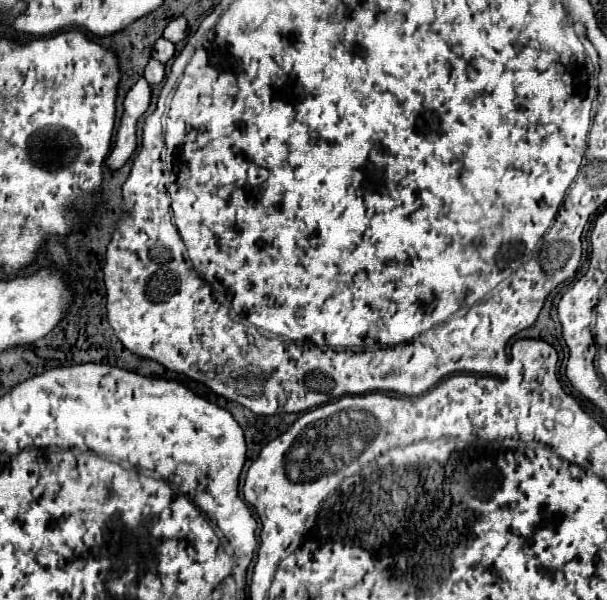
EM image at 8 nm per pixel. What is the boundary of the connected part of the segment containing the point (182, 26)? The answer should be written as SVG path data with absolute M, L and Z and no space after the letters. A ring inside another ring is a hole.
M184 16L174 18L166 28L164 28L164 38L178 44L180 40L184 40L188 36L188 22Z

